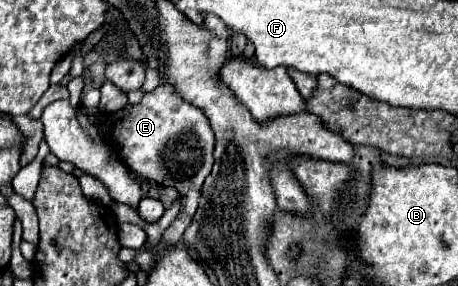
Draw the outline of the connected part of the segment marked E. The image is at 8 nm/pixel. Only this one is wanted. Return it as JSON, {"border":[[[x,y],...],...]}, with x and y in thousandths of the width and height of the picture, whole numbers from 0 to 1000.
{"border":[[[343,301],[303,364],[273,364],[273,378],[229,392],[221,413],[229,434],[229,490],[255,517],[260,552],[303,629],[338,636],[338,650],[378,650],[400,685],[443,657],[465,580],[469,476],[452,406],[391,343],[369,301]]]}

